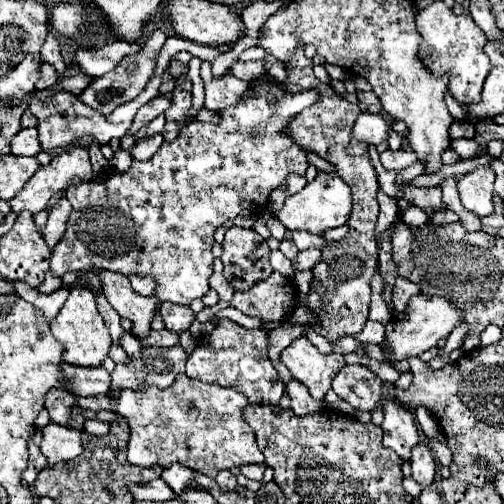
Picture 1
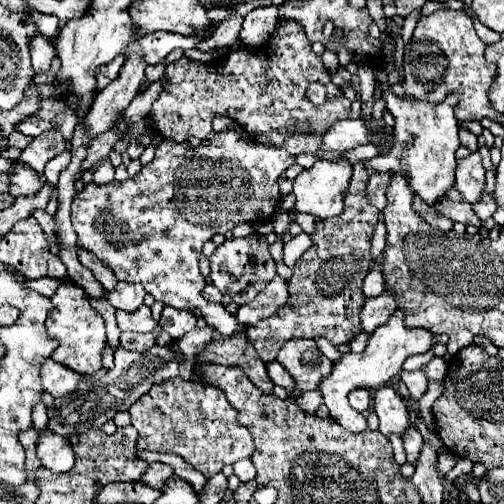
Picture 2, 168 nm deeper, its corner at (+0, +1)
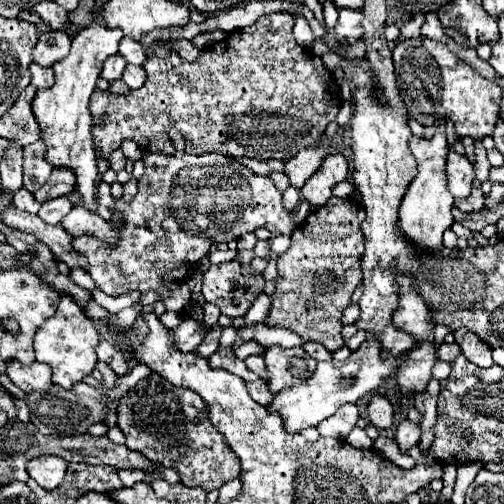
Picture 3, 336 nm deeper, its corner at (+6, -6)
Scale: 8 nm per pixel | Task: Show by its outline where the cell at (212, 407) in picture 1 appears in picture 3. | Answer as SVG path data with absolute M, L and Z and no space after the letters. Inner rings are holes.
M151 373L147 379L141 379L125 397L119 399L117 425L125 433L127 437L125 445L131 451L139 451L149 461L177 469L177 473L181 475L181 483L187 487L201 487L205 491L213 491L219 489L223 483L239 477L239 459L237 455L233 455L233 451L229 451L225 437L209 421L209 413L205 411L203 399L189 389L175 387L173 383L169 383L165 377L157 373Z

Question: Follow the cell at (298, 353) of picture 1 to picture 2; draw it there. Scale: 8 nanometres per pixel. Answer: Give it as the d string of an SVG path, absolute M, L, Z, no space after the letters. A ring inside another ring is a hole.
M289 340L281 346L277 362L287 368L303 392L317 390L323 376L329 376L333 370L333 362L323 356L313 340Z

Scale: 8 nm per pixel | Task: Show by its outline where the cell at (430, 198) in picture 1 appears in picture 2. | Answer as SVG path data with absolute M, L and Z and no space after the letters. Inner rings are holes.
M453 188L451 192L447 192L447 196L445 196L445 198L437 200L437 204L433 204L433 208L435 208L439 214L443 214L443 216L447 216L447 218L455 220L455 222L461 222L461 224L485 226L487 230L491 230L491 228L495 226L495 220L493 220L493 218L489 218L487 222L481 222L481 220L479 220L479 216L473 212L471 204L463 202L455 188Z

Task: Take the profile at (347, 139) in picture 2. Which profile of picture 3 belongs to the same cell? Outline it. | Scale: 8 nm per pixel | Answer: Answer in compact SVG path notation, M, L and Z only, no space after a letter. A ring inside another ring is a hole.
M323 135L321 145L315 145L315 147L309 147L309 149L301 149L295 157L285 161L285 175L289 177L289 185L291 187L301 191L305 181L313 175L313 171L317 171L317 167L321 165L323 157L329 153L331 143L333 143L333 139Z

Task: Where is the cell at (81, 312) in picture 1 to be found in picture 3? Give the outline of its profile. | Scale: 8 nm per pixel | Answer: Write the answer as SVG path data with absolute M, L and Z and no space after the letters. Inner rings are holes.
M69 295L61 297L57 313L37 329L35 341L33 341L37 361L47 363L51 367L53 383L63 389L73 387L75 383L79 383L83 377L87 377L95 369L97 343L99 343L99 333L93 321L83 313L83 309Z

